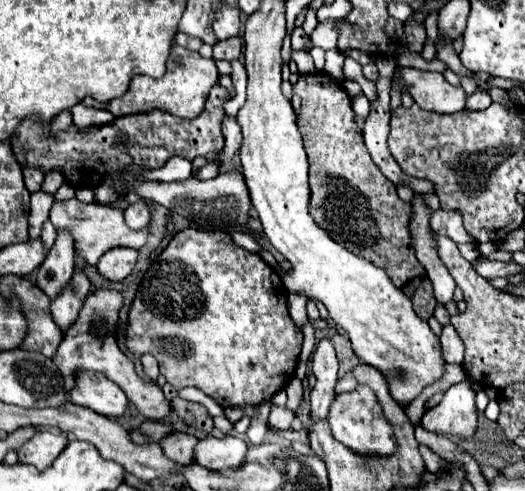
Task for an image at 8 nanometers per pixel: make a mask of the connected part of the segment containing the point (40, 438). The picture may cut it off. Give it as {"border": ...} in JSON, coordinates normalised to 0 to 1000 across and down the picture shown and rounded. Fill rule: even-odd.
{"border":[[[70,880],[51,904],[44,904],[32,925],[40,945],[63,945],[74,957],[86,957],[109,925],[120,921],[128,908],[124,884],[97,884],[97,880]]]}

